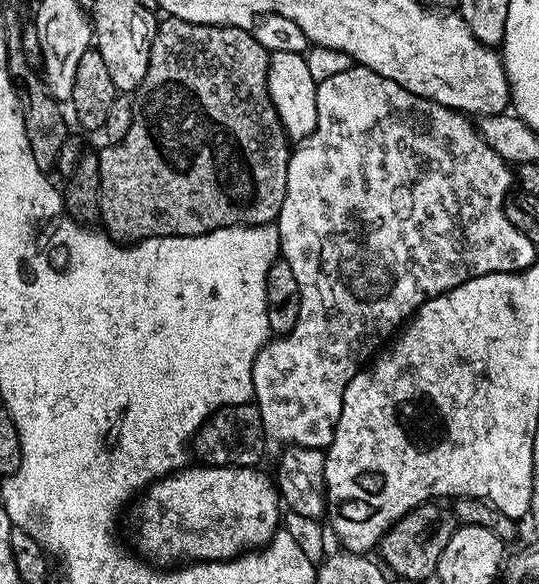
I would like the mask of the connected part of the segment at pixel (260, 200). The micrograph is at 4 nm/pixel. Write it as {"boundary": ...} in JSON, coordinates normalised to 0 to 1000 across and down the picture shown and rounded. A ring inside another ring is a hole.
{"boundary":[[[325,27],[302,33],[295,39],[275,106],[275,127],[258,147],[252,170],[247,173],[245,216],[237,216],[237,229],[230,229],[223,245],[191,252],[191,260],[180,262],[186,291],[182,366],[187,389],[202,402],[221,414],[254,414],[284,404],[377,404],[403,390],[423,390],[430,384],[508,384],[514,378],[527,353],[527,332],[534,318],[534,277],[542,247],[497,158],[501,98],[503,91],[495,89],[490,79],[482,79],[469,53],[453,48],[421,48],[408,41],[365,41]]]}

